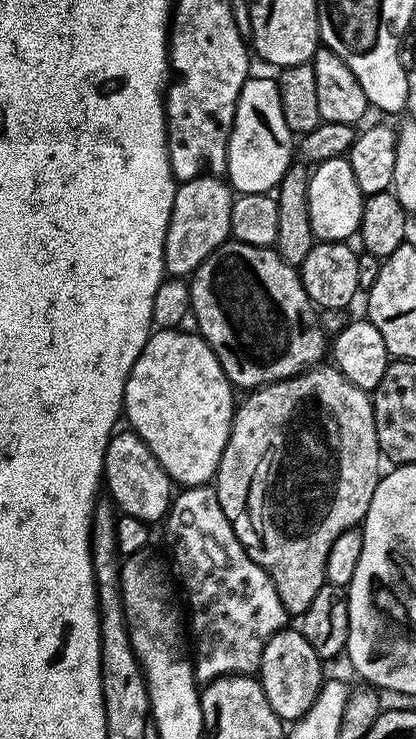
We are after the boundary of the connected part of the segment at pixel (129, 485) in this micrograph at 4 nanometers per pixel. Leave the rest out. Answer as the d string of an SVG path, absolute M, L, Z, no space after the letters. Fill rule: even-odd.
M120 430L109 438L102 480L106 485L106 492L108 488L107 495L112 503L125 516L149 522L163 521L167 517L168 509L172 507L174 481L166 474L166 470L162 470L158 458L154 458L150 446L146 446L146 442L137 432Z

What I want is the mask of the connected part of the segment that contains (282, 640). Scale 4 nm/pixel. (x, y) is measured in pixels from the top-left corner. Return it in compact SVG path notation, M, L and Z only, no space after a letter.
M286 626L278 634L266 642L266 650L262 650L262 658L258 669L258 679L266 694L266 702L270 702L270 710L278 714L285 722L295 722L303 718L318 698L324 677L322 658L306 642L306 638L295 627Z

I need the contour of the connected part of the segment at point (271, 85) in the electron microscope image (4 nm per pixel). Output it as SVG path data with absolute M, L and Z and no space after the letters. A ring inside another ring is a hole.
M260 76L249 78L240 91L232 133L228 139L226 180L237 193L271 193L294 163L294 133L286 126L276 80Z

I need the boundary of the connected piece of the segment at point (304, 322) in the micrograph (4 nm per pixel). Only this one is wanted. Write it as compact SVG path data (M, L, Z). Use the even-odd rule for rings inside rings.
M229 239L222 246L215 248L208 257L196 267L195 272L193 272L190 277L190 312L193 317L196 315L197 326L195 325L195 327L198 329L199 335L204 337L204 340L210 346L210 350L218 358L222 370L228 376L229 384L235 386L237 389L255 390L263 388L266 384L273 384L279 380L297 376L299 372L306 372L310 368L317 367L317 365L323 361L320 359L326 356L326 340L324 344L326 332L321 328L318 312L313 305L312 299L306 294L306 290L302 286L299 271L297 271L293 265L285 262L272 248L250 246L249 244L243 244L233 239Z

